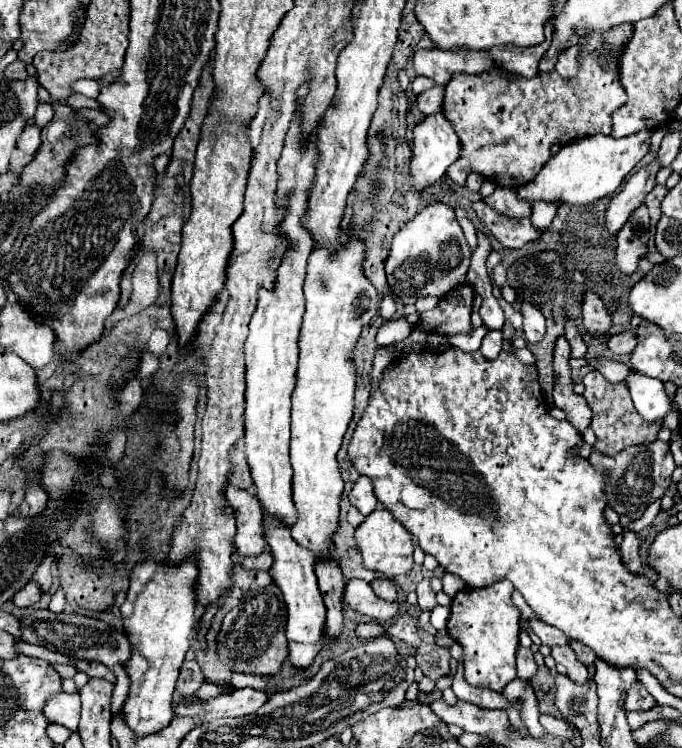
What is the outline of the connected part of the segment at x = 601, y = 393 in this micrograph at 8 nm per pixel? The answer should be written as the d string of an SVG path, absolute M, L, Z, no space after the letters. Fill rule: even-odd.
M591 370L585 378L583 378L583 384L585 384L585 392L583 392L583 398L587 400L589 408L593 410L593 430L595 430L595 436L597 436L597 444L595 444L595 450L599 450L601 454L617 454L629 446L635 446L635 444L645 444L645 442L653 442L657 440L657 432L661 428L661 422L657 424L647 424L641 420L641 416L637 414L635 406L633 406L633 400L629 398L629 388L623 384L623 382L609 382L605 380L605 376L599 372L599 370Z

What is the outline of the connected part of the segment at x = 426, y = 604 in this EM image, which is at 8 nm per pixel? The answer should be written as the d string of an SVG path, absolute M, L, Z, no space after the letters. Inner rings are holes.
M421 580L417 586L417 598L419 598L419 608L421 610L433 610L437 606L435 602L435 592L429 586L429 580Z

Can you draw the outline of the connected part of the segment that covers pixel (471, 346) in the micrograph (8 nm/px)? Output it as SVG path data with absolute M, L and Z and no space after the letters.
M483 325L481 328L474 329L473 332L469 332L469 334L449 336L449 342L451 342L455 348L463 350L463 352L475 352L475 350L479 350L481 339L487 332L488 330Z

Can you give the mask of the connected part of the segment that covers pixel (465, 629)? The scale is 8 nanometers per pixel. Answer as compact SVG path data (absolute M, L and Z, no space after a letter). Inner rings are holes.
M507 580L485 588L465 588L451 602L451 616L447 622L449 636L463 646L465 678L473 686L489 686L503 690L509 680L509 668L515 678L515 652L519 646L519 610L511 602L513 584Z

